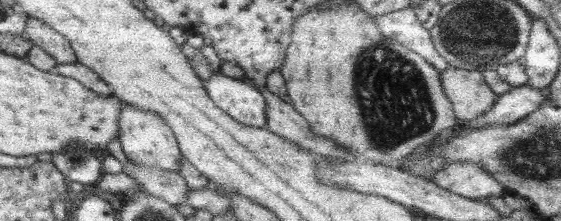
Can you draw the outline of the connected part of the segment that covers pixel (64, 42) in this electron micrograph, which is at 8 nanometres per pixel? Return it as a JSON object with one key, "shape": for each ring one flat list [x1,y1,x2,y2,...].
{"shape":[[29,16,24,34,34,45,40,46,59,64,77,63,77,57,68,40,45,21]]}

